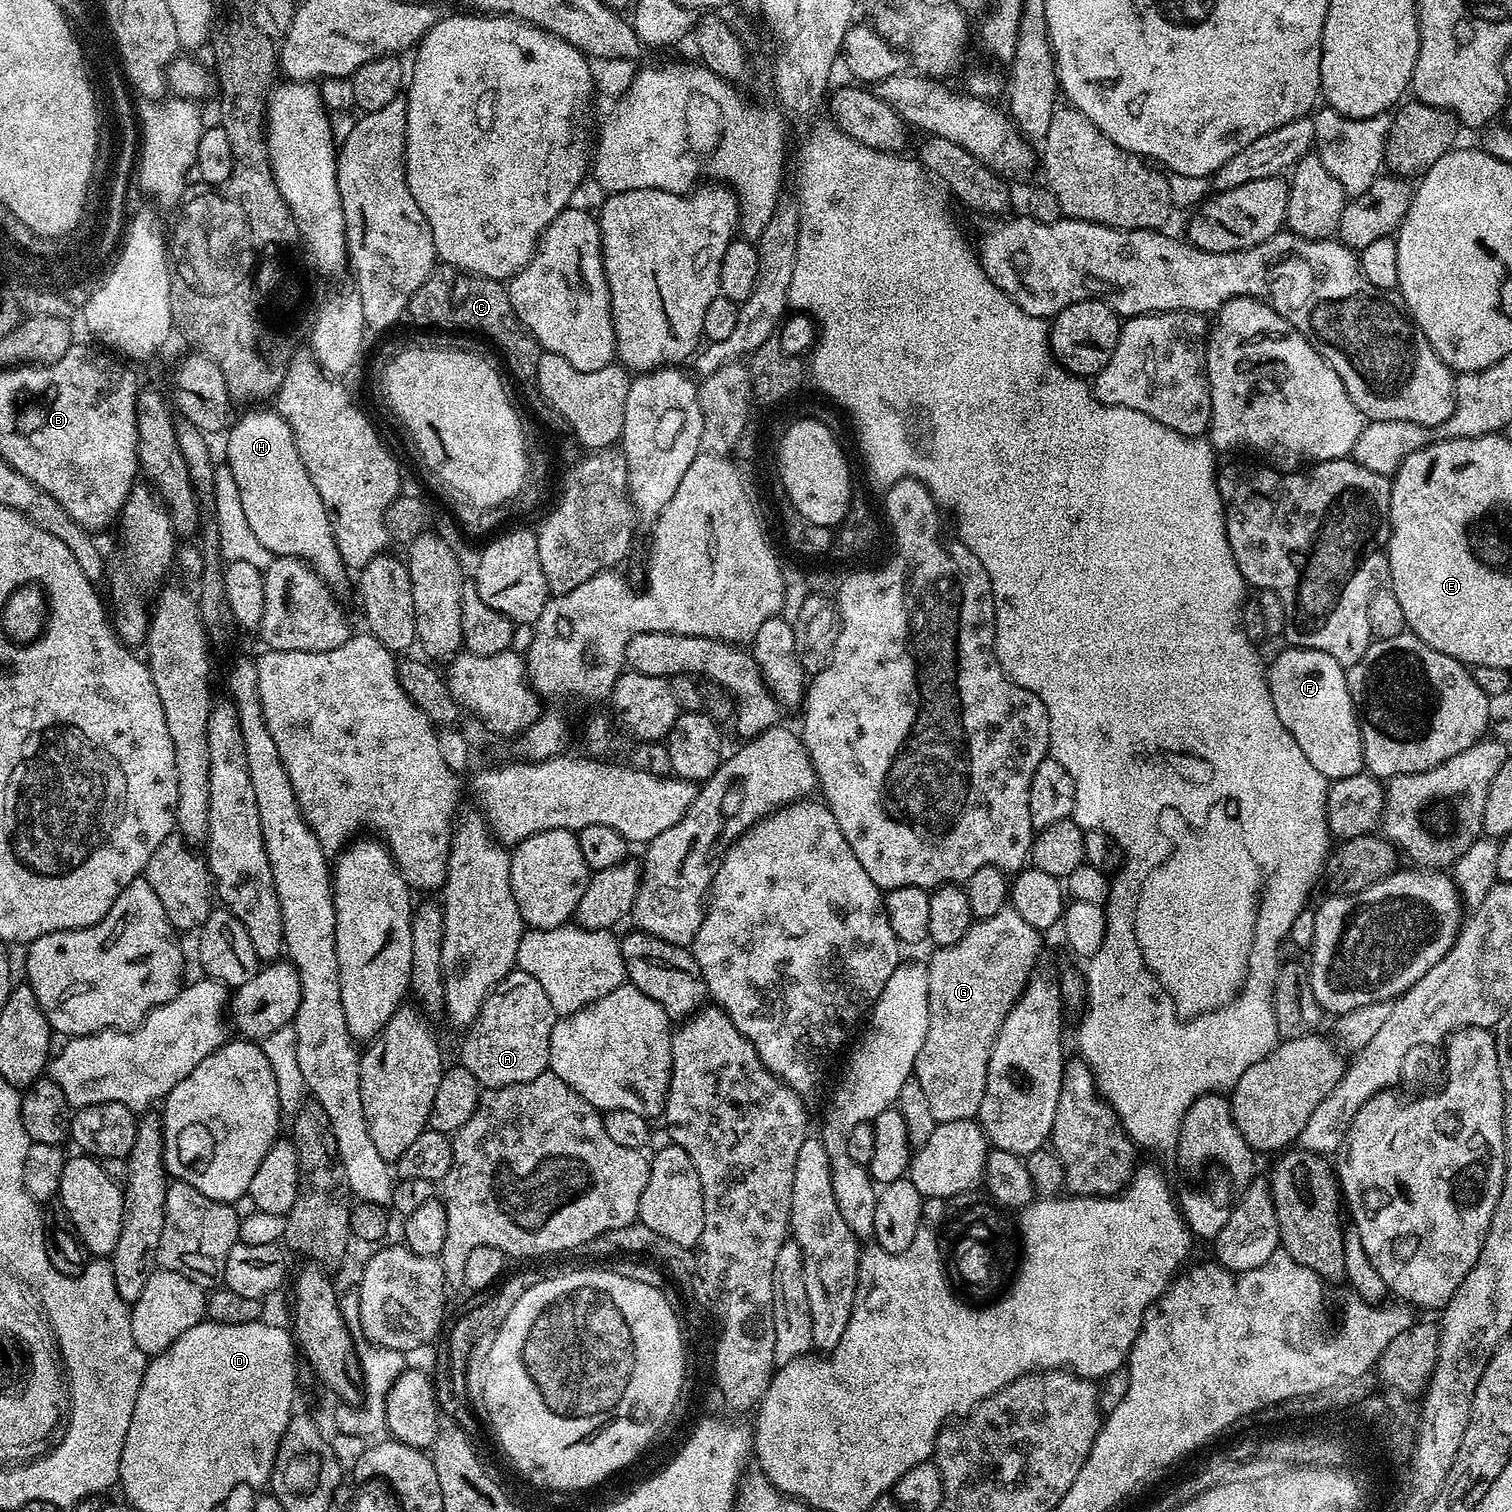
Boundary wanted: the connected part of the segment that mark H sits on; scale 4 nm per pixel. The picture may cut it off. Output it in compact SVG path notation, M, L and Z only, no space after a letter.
M275 411L269 412L252 412L249 416L244 416L240 421L231 425L228 436L228 468L232 471L231 483L238 490L238 494L242 498L242 510L246 514L246 522L250 522L250 530L254 530L254 535L258 538L258 542L262 542L262 546L266 546L266 550L270 550L273 556L297 556L299 560L303 560L309 565L313 572L320 577L321 580L329 585L335 586L340 579L346 575L344 560L338 554L338 546L334 542L334 534L332 533L332 524L328 520L328 511L322 502L322 498L318 494L318 490L314 490L314 482L310 482L310 474L306 470L306 466L302 462L302 458L298 454L298 446L296 445L296 435L290 430L290 426Z

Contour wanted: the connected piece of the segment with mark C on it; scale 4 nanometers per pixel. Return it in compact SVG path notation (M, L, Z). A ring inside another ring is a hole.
M451 266L437 267L428 275L428 281L413 294L407 315L424 328L433 324L436 328L461 328L464 332L481 332L489 336L504 351L504 360L513 378L529 386L535 385L542 349L514 314L507 287L501 281Z

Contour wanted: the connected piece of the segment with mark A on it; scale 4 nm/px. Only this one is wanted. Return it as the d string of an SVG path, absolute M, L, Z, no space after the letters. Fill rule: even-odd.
M514 970L502 982L498 982L492 993L480 1004L480 1012L472 1024L467 1025L464 1041L460 1044L459 1063L484 1088L501 1088L518 1082L530 1082L538 1078L538 1074L549 1071L548 1055L550 1054L550 1034L556 1024L558 1013L552 1008L550 998L546 998L546 990L542 990L538 978L525 972Z

